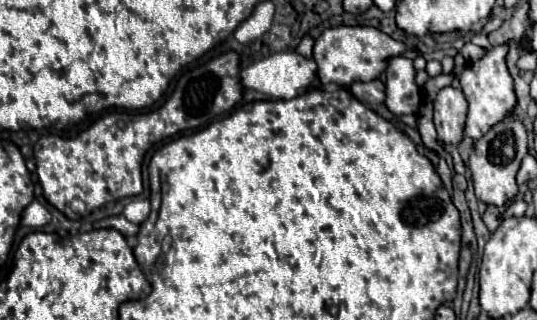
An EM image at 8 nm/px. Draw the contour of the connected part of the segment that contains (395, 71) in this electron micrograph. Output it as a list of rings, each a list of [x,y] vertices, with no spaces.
[[[390,57],[386,61],[386,107],[394,115],[416,113],[422,103],[422,91],[414,81],[416,69],[410,57]]]

